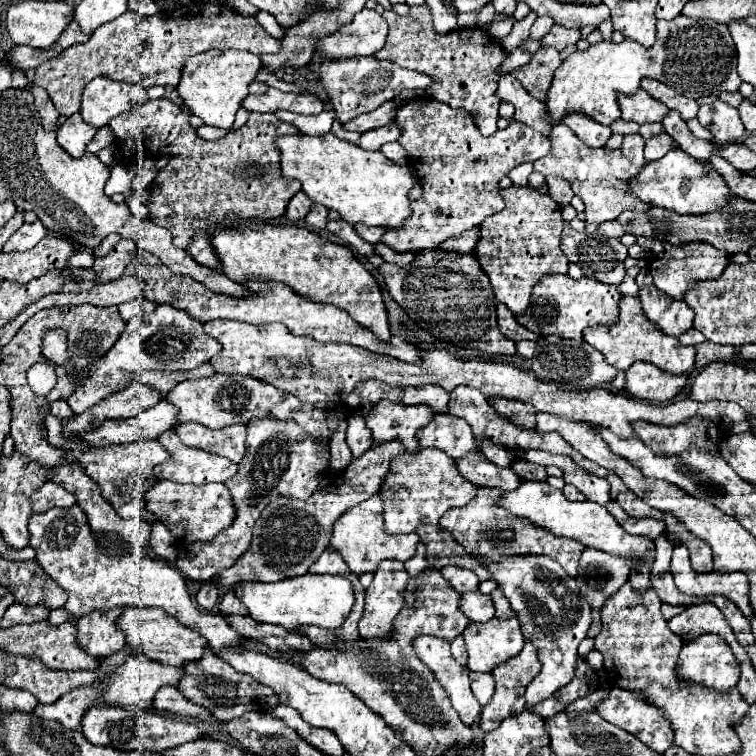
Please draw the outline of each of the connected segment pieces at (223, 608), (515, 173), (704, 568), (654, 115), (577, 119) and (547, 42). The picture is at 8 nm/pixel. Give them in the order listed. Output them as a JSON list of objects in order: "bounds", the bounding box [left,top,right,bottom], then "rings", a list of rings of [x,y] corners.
[{"bounds":[218,591,248,615],"rings":[[[228,591],[228,593],[220,599],[218,609],[220,609],[222,615],[248,615],[246,605],[234,595],[234,591]]]},{"bounds":[508,169,533,186],"rings":[[[512,169],[508,174],[508,177],[515,185],[527,186],[529,184],[529,176],[533,172],[533,169]]]},{"bounds":[684,537,712,573],"rings":[[[694,537],[694,541],[690,539],[690,543],[684,539],[684,545],[688,545],[688,549],[690,549],[692,569],[696,569],[696,573],[710,573],[712,571],[712,551],[710,551],[710,547],[704,541],[700,541],[698,537]]]},{"bounds":[618,89,668,125],"rings":[[[638,89],[638,93],[634,95],[618,95],[618,105],[622,111],[622,119],[634,121],[638,125],[658,123],[668,113],[668,107],[656,101],[652,95],[644,93],[644,89]]]},{"bounds":[562,113,612,147],"rings":[[[580,113],[566,115],[566,117],[562,119],[562,123],[568,125],[588,147],[604,147],[606,141],[610,139],[610,135],[612,135],[610,127],[600,125],[600,123],[592,121],[592,119],[586,117],[586,115],[580,115]]]},{"bounds":[542,25,580,51],"rings":[[[554,25],[550,33],[542,39],[542,47],[554,47],[562,51],[568,45],[574,45],[578,39],[580,39],[580,29],[566,29],[566,27]]]}]

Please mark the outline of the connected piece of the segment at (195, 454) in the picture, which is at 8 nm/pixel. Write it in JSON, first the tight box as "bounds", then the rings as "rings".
{"bounds":[154,431,238,485],"rings":[[[174,431],[160,435],[158,441],[170,451],[172,459],[168,463],[154,467],[156,479],[206,485],[206,483],[226,483],[238,471],[238,465],[230,463],[226,457],[182,445]]]}

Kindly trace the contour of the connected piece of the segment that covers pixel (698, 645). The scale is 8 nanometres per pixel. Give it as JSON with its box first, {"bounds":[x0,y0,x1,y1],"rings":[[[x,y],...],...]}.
{"bounds":[676,633,740,691],"rings":[[[712,633],[700,635],[692,641],[684,641],[676,665],[676,679],[680,683],[696,683],[704,689],[716,689],[716,691],[730,691],[738,685],[740,679],[740,663],[736,661],[732,649],[728,649],[728,643]]]}

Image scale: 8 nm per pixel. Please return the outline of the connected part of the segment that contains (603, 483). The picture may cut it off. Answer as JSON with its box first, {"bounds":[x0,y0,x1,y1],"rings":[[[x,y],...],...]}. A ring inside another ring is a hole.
{"bounds":[520,451,610,505],"rings":[[[526,451],[524,457],[520,457],[520,459],[532,461],[532,463],[544,465],[544,467],[556,465],[564,471],[564,481],[574,485],[580,493],[584,493],[588,501],[594,501],[598,505],[606,505],[610,501],[608,481],[580,469],[580,465],[576,465],[576,461],[572,461],[566,455],[552,455],[552,453],[546,453],[546,451]]]}

